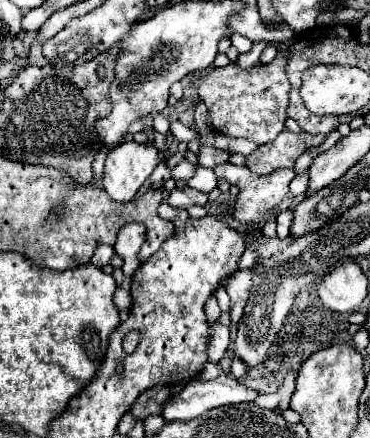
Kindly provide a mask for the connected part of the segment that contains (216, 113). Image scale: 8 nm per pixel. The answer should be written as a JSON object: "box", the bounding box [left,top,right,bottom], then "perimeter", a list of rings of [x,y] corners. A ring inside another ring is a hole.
{"box":[197,49,289,145],"perimeter":[[[279,49],[277,57],[269,65],[255,65],[251,69],[239,69],[229,63],[221,69],[211,69],[203,75],[197,93],[209,107],[213,131],[243,137],[265,145],[273,141],[285,127],[285,109],[289,103],[289,79],[285,75],[289,63],[289,49]]]}

